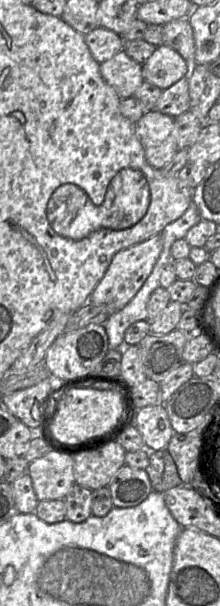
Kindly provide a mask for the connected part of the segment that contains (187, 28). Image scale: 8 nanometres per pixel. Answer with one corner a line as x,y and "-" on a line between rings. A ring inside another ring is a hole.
188,17
172,20
163,25
163,41
181,54
190,64
196,65
193,28

